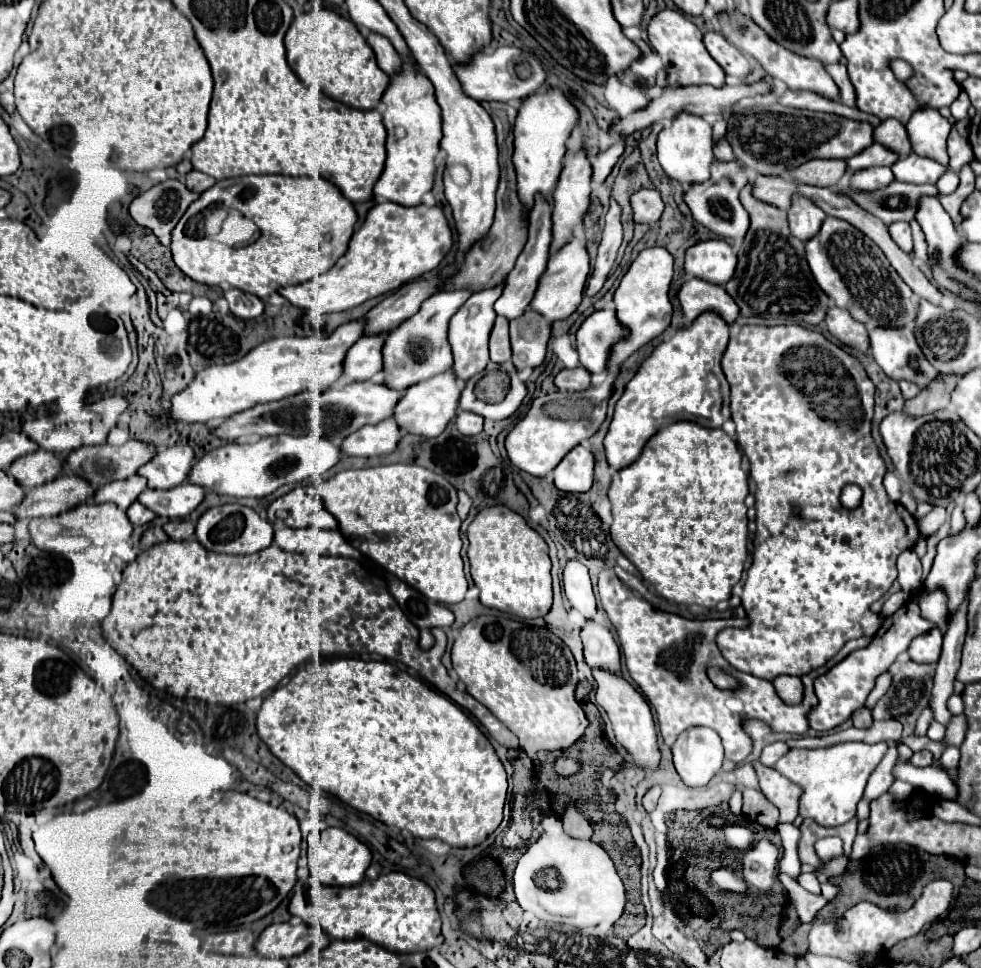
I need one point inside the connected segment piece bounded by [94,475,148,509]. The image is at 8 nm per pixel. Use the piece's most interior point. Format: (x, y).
(124, 493)

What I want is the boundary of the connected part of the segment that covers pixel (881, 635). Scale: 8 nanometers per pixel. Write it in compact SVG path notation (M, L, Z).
M914 593L908 603L904 603L894 615L886 617L880 631L874 635L874 639L870 641L868 647L852 651L844 661L840 661L828 673L815 679L814 690L818 697L818 705L808 711L810 729L830 731L830 729L842 725L848 717L852 717L852 713L864 705L868 693L872 691L872 687L876 683L876 677L890 669L890 665L898 659L900 653L904 653L908 649L908 645L912 643L914 637L928 633L930 629L936 627L936 623L932 623L920 615L918 599L920 599L920 593Z

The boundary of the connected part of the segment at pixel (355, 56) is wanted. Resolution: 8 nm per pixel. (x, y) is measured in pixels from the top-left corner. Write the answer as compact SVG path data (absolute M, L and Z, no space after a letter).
M314 5L308 13L294 17L284 37L284 47L288 65L307 87L314 86L350 107L378 107L388 87L388 77L382 73L382 69L378 69L374 51L350 19L342 17L334 9Z

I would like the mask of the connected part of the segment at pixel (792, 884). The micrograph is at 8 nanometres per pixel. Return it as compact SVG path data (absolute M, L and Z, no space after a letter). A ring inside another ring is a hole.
M780 873L778 875L782 885L786 887L790 899L794 901L794 907L798 909L798 915L800 915L800 921L802 923L814 923L816 913L826 905L826 901L820 897L820 895L812 895L808 893L806 889L802 889L792 877Z

